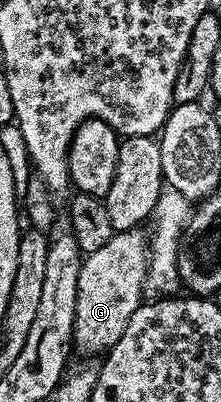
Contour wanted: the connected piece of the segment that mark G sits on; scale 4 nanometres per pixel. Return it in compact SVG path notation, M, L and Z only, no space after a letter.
M144 229L123 230L114 233L103 248L84 255L79 268L79 296L75 300L75 324L73 325L73 346L81 356L104 355L123 336L131 316L143 305L141 293L146 293L145 273L149 271L149 244Z

